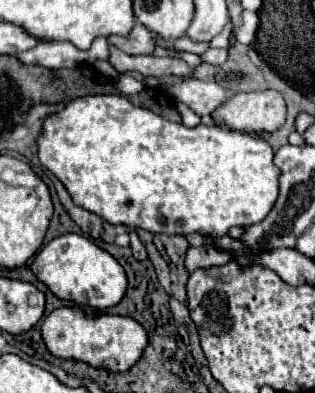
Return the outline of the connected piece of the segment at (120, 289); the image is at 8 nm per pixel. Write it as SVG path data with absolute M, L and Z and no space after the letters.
M64 234L48 242L36 254L32 272L60 300L68 300L80 306L92 306L98 310L116 306L126 292L124 268L106 250L98 248L80 234Z

